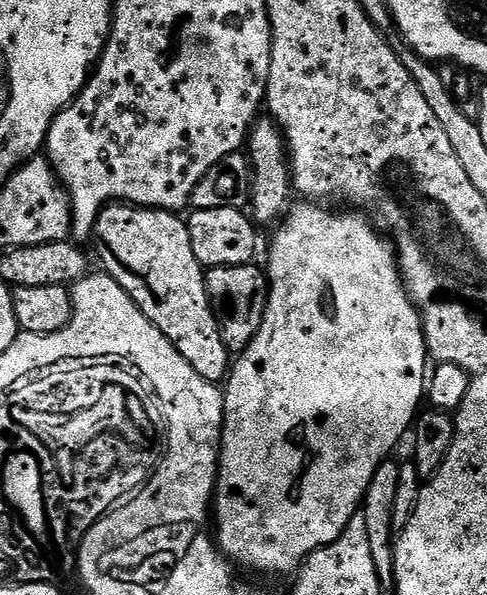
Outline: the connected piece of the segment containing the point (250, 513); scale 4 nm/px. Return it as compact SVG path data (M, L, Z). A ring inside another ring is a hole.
M309 201L302 204L302 207L294 206L276 228L277 236L273 239L273 248L269 251L269 267L267 266L269 304L265 310L265 320L251 345L246 351L240 352L238 359L241 360L232 364L223 387L225 424L221 430L221 459L217 462L215 542L238 568L246 567L247 570L258 571L261 575L296 576L308 555L331 545L349 528L353 516L358 514L359 508L364 504L365 494L376 471L382 462L393 455L392 451L400 445L401 438L408 431L410 434L422 406L421 399L423 403L427 395L425 328L420 311L405 290L394 244L374 226L370 216L364 213L345 209L342 210L345 211L342 215L336 215L333 212L336 210L325 205L314 205Z

